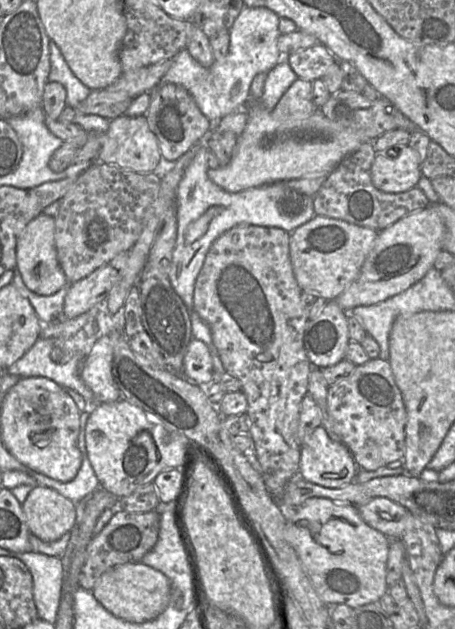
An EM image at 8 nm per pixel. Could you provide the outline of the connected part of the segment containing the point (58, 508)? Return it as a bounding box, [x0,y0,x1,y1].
[22,486,75,542]

